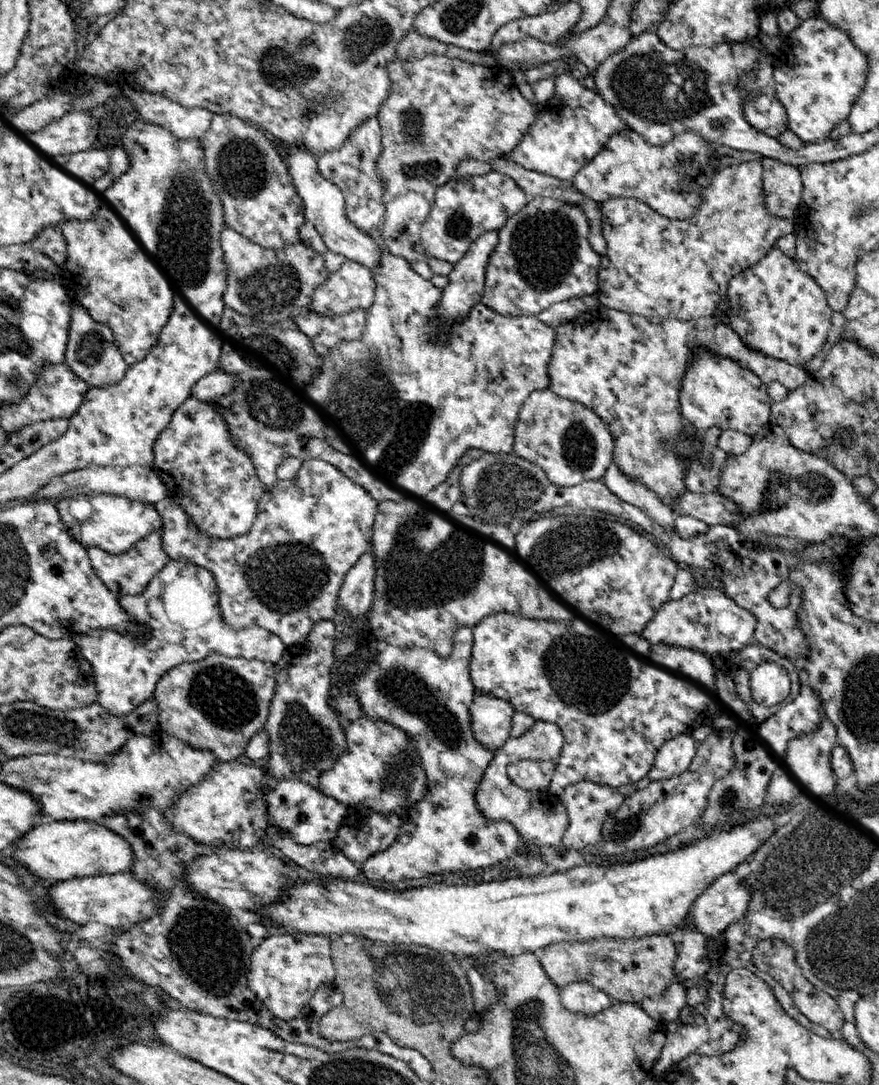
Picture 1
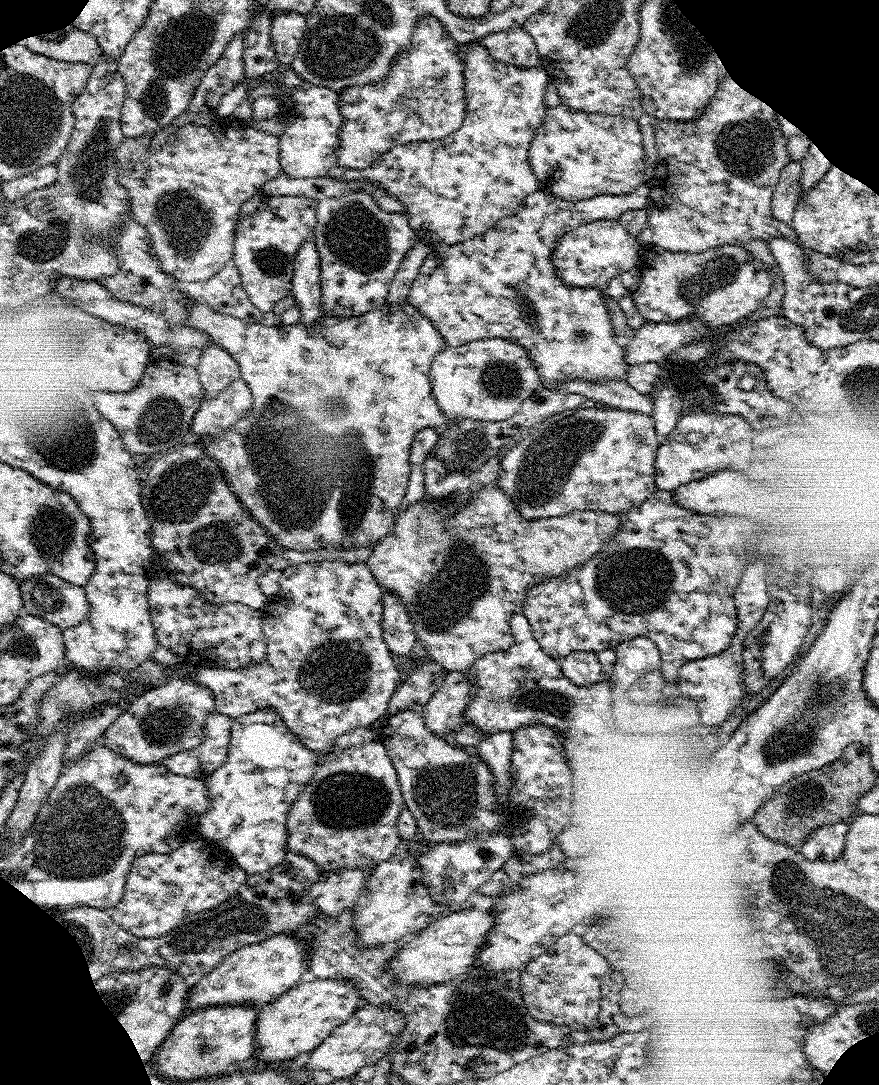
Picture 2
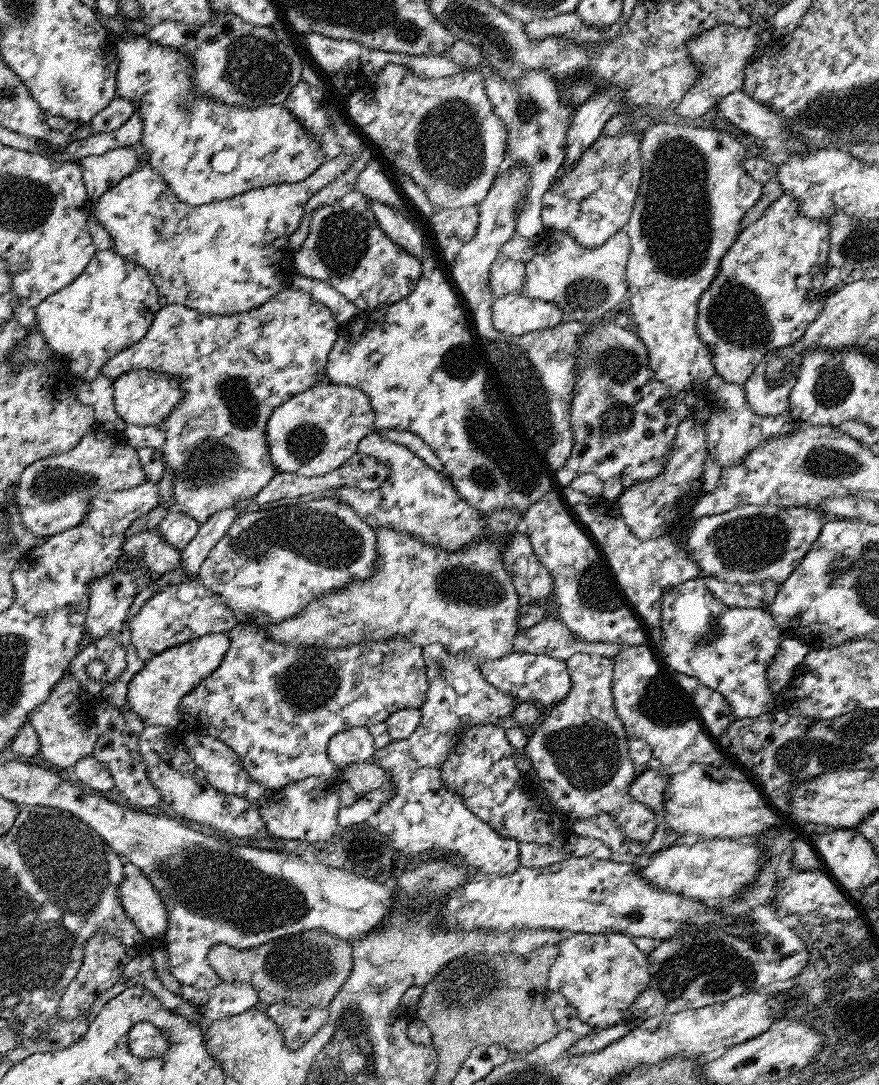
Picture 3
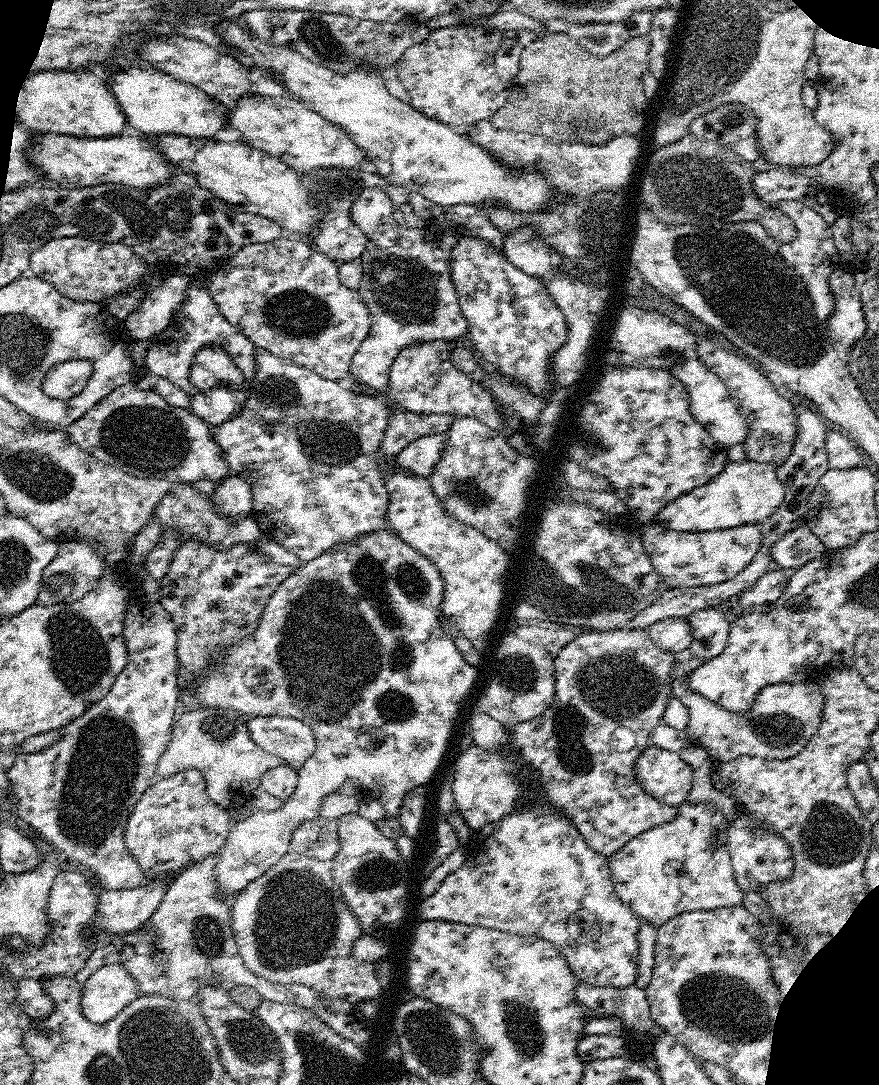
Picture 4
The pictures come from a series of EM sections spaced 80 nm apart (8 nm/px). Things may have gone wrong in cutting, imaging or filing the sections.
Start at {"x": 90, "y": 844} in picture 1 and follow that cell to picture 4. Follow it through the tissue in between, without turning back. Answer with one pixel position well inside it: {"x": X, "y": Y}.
{"x": 155, "y": 103}

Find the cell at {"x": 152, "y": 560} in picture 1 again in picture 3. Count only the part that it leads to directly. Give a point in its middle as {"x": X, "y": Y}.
{"x": 752, "y": 596}

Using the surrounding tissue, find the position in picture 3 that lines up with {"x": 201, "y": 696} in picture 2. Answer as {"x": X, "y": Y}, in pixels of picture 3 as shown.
{"x": 710, "y": 539}

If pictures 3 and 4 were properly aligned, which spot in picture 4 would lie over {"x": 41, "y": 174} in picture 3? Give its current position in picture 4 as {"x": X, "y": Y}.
{"x": 685, "y": 1022}

